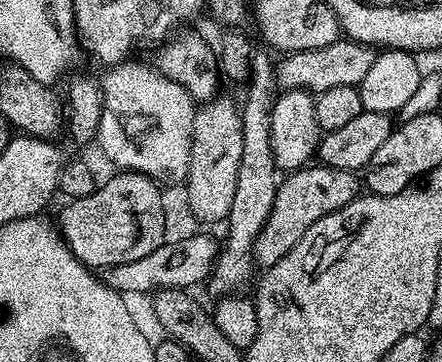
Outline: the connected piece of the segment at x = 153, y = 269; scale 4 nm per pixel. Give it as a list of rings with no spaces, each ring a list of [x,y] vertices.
[[[195,234],[185,239],[169,258],[167,258],[168,247],[162,245],[159,250],[153,251],[147,258],[139,258],[136,262],[123,263],[122,266],[104,269],[101,279],[109,288],[129,296],[145,292],[149,294],[162,288],[191,290],[193,286],[203,284],[212,275],[218,251],[218,239],[216,241],[209,234]]]

